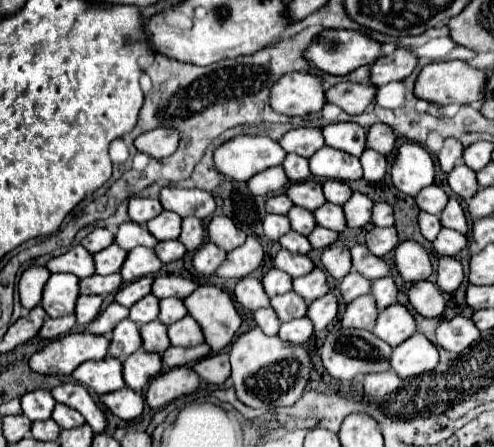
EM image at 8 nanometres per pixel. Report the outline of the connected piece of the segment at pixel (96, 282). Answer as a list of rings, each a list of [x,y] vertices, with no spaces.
[[[108,274],[108,276],[90,276],[80,280],[80,294],[98,294],[98,296],[106,296],[110,292],[116,292],[122,286],[122,278],[120,274]]]

